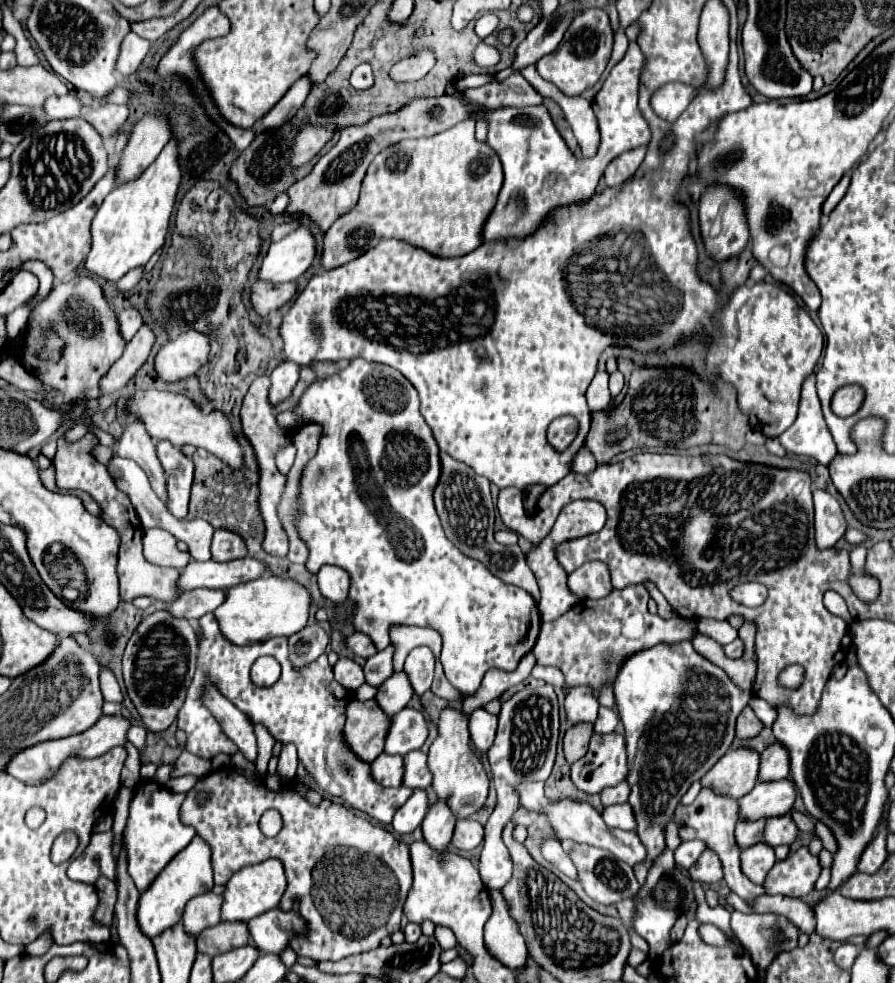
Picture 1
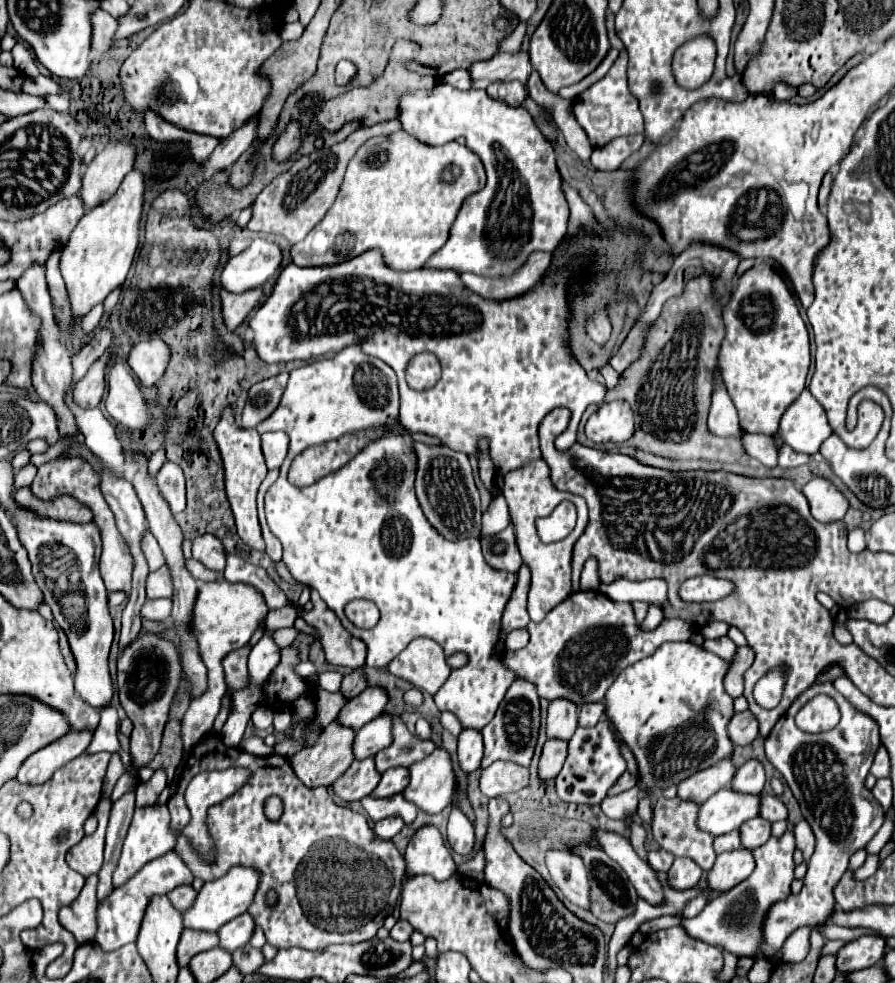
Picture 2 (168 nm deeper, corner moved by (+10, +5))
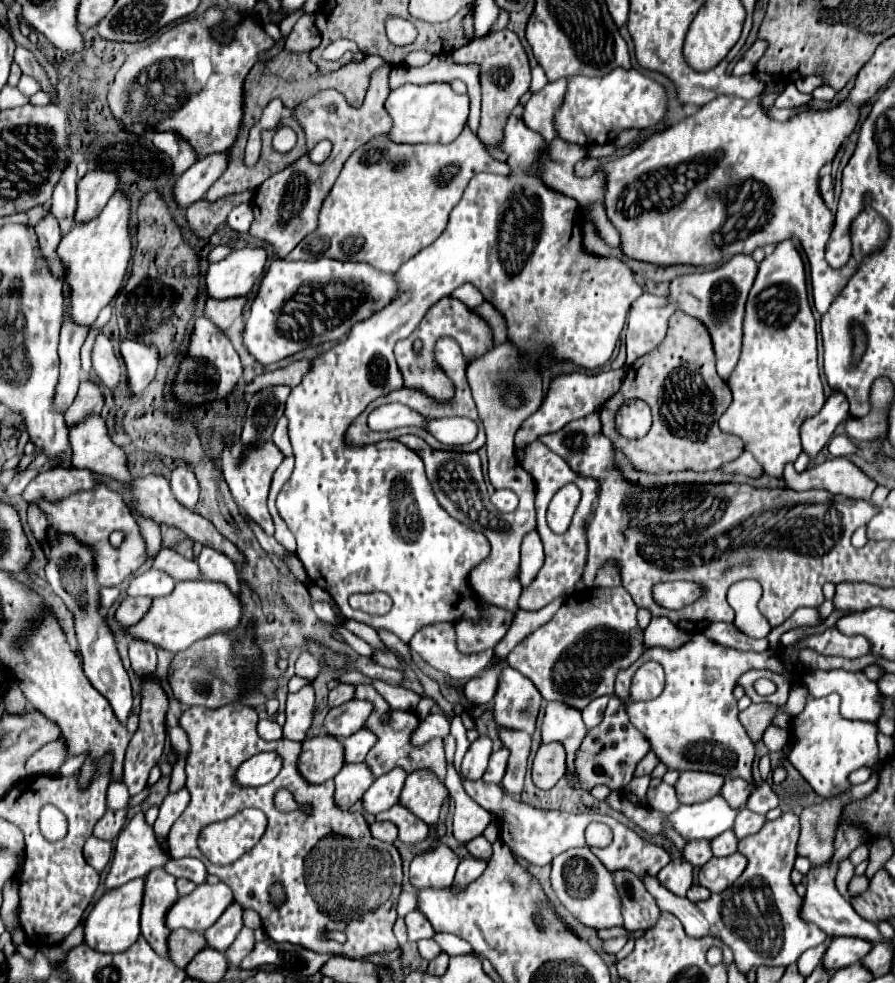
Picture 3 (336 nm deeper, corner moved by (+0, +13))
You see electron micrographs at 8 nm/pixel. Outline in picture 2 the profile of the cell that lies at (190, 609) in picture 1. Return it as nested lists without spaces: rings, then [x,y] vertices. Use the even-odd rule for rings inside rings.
[[[155,599],[155,601],[145,601],[141,607],[141,617],[149,621],[165,621],[169,619],[171,613],[171,599]]]

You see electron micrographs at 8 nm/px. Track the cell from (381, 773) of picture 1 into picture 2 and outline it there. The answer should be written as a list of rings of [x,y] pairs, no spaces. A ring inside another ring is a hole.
[[[373,757],[363,761],[353,761],[351,767],[331,785],[333,793],[343,801],[361,801],[379,783],[381,773],[373,765]]]

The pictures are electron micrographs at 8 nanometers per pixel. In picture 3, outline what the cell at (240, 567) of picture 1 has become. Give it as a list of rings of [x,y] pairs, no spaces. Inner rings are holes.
[[[149,569],[141,575],[137,575],[129,585],[129,595],[145,595],[145,597],[163,597],[175,589],[175,579],[159,569]]]

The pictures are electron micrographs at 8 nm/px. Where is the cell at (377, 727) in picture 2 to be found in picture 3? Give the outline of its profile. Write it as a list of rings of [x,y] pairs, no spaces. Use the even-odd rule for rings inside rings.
[[[363,727],[361,731],[347,737],[347,741],[343,741],[343,745],[345,745],[345,761],[347,763],[361,763],[375,743],[377,743],[377,735]]]

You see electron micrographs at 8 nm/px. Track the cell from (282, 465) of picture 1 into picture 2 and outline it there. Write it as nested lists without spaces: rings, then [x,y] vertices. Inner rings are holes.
[[[269,431],[261,435],[261,447],[263,447],[263,455],[267,461],[269,469],[277,469],[285,455],[287,455],[287,447],[289,447],[289,437],[285,437],[285,433],[281,431]]]

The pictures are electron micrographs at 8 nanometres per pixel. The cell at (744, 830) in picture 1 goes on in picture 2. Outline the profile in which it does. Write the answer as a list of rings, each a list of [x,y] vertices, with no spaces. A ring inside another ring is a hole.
[[[737,831],[725,833],[721,837],[715,837],[715,841],[713,841],[713,849],[715,849],[717,855],[725,853],[725,851],[735,851],[739,847],[741,847],[741,843],[739,843],[739,833]]]

